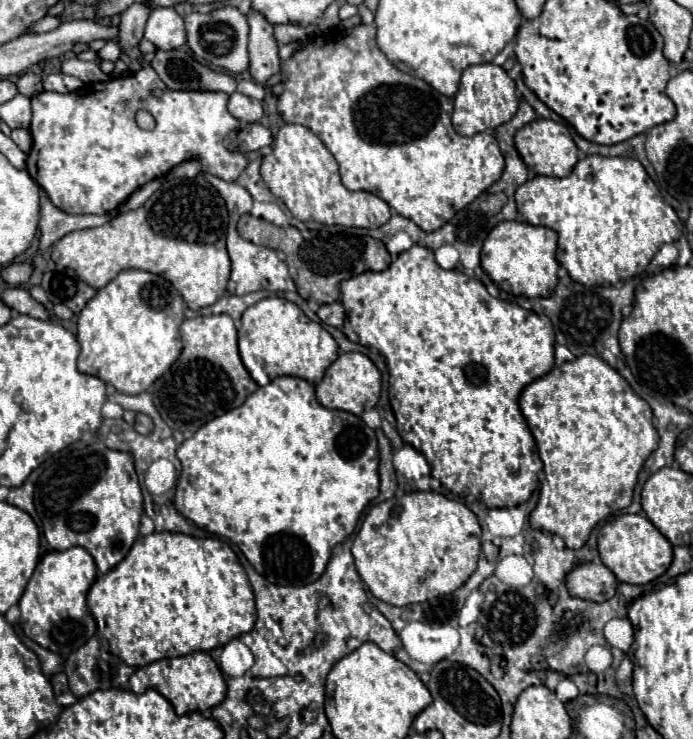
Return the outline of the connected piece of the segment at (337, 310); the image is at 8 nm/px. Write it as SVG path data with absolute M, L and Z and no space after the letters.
M333 302L333 304L325 304L317 310L317 316L329 324L329 326L337 326L341 328L343 326L343 320L345 320L345 310L341 306L341 302Z

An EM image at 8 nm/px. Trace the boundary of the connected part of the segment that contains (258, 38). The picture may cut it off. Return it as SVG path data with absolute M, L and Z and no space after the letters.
M249 10L249 72L255 82L265 84L265 80L279 72L279 54L277 40L273 34L273 24L267 24L267 18L261 12Z

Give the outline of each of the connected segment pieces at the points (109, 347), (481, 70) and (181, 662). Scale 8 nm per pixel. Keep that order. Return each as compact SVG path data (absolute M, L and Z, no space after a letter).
M123 270L111 280L105 288L97 290L97 294L87 302L77 322L77 342L81 346L81 354L77 360L77 368L85 374L97 376L103 382L115 386L123 394L141 394L145 392L159 376L171 368L171 364L179 358L183 344L179 326L183 322L183 298L181 294L161 276L145 272L145 270Z
M475 64L465 68L457 98L453 98L453 102L455 102L455 110L451 114L453 128L461 136L473 136L479 132L495 130L499 124L511 120L519 106L515 96L515 82L497 64Z
M191 652L179 658L163 658L143 668L137 668L129 680L129 688L137 694L143 694L149 688L161 692L173 704L179 716L187 712L205 712L209 708L215 708L227 696L227 682L219 666L207 652Z

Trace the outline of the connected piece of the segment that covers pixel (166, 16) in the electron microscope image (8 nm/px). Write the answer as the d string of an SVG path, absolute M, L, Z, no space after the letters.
M153 8L145 26L145 38L159 50L175 50L183 46L187 42L183 16L173 8Z

